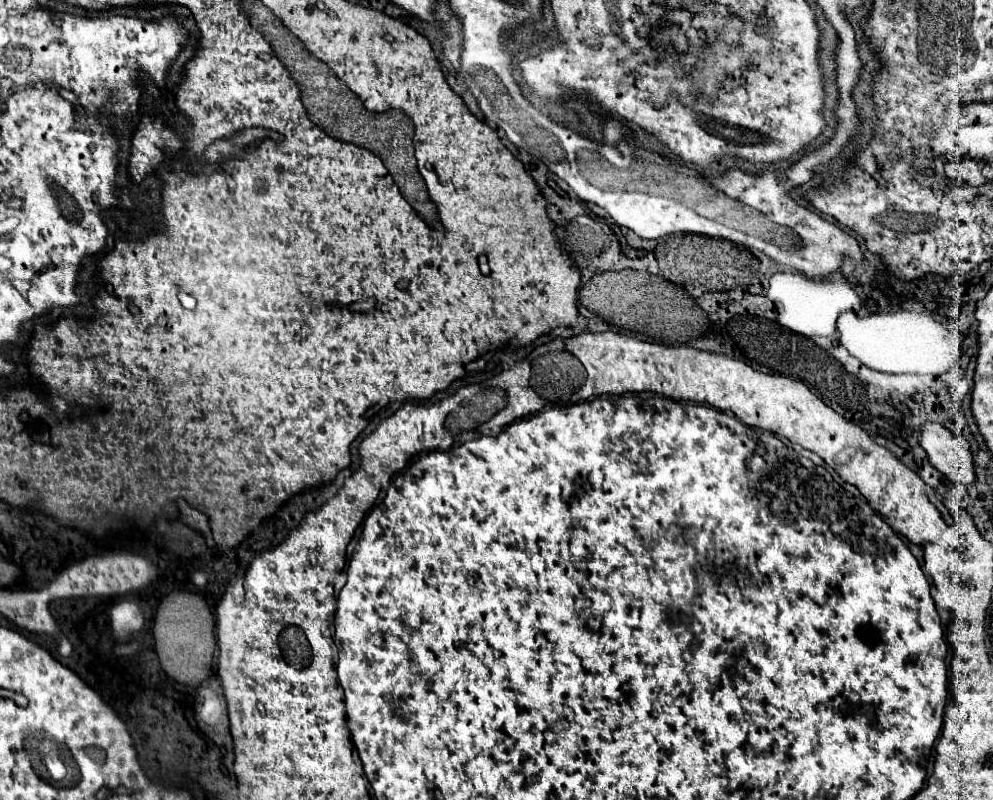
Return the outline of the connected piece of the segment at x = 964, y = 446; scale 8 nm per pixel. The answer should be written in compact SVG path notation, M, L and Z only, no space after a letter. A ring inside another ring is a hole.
M925 422L921 426L919 444L927 452L929 462L949 480L963 486L969 486L975 480L973 458L965 438L955 438L945 426L937 422Z

